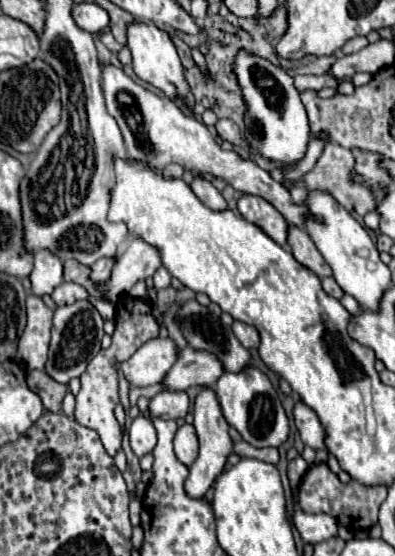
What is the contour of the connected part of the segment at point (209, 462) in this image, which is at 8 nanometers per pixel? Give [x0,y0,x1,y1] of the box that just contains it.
[185,387,233,499]

